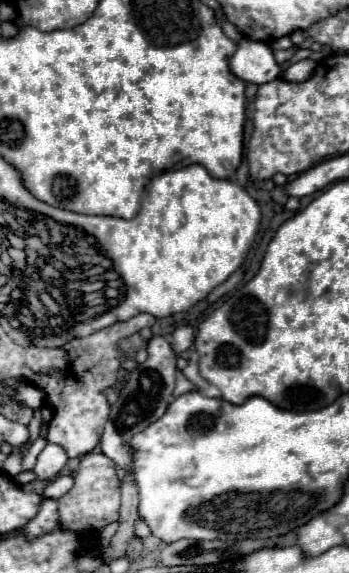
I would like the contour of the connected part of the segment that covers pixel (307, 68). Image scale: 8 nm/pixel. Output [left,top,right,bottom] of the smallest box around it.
[283,59,315,83]

